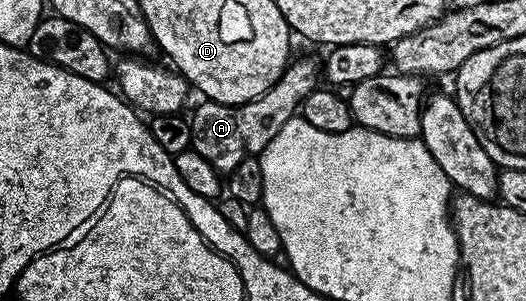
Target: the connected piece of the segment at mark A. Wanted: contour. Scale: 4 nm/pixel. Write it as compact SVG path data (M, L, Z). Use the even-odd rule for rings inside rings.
M298 59L287 66L285 73L256 101L248 101L240 105L224 105L223 103L211 103L202 101L195 109L194 115L189 116L192 125L191 148L208 165L212 165L220 173L229 173L240 165L240 161L251 157L261 156L262 151L284 129L284 125L299 114L304 97L308 93L319 90L320 87L320 63L314 59Z

